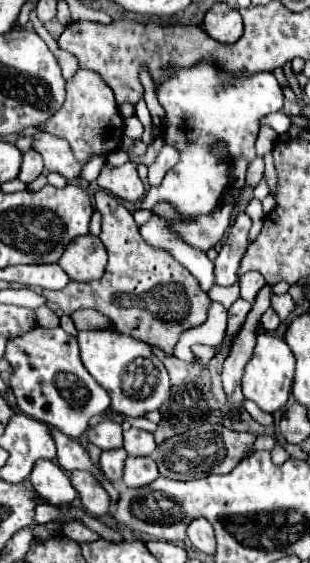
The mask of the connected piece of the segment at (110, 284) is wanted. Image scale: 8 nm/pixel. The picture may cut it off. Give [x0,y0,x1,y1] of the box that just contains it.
[35,191,209,355]

